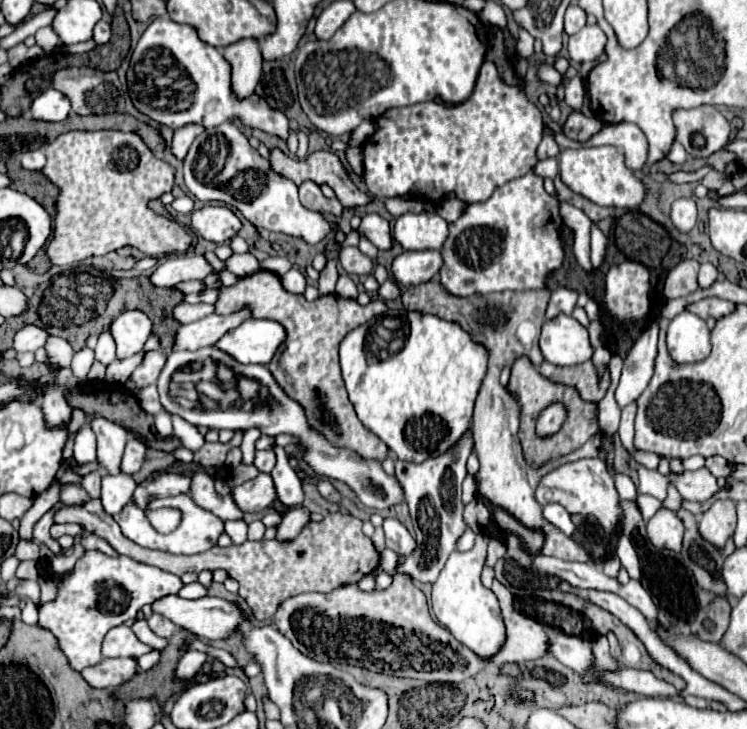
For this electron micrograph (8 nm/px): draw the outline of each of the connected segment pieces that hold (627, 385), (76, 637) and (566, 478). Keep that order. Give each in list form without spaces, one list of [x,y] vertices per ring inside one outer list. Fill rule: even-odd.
[[[653,321],[629,349],[619,387],[615,391],[615,401],[619,407],[633,403],[647,387],[649,377],[653,375],[653,361],[657,355],[659,329],[661,329],[661,323]]]
[[[85,551],[83,557],[77,559],[73,571],[57,575],[57,573],[51,573],[49,569],[45,569],[45,575],[51,577],[53,583],[57,585],[57,597],[49,603],[39,605],[37,625],[55,635],[61,651],[65,653],[65,657],[69,659],[69,665],[75,671],[83,671],[85,667],[93,667],[93,665],[101,663],[101,659],[103,659],[101,645],[103,645],[107,631],[123,625],[125,621],[137,619],[137,613],[145,605],[153,605],[155,601],[163,599],[165,595],[177,595],[179,589],[183,587],[181,579],[173,573],[161,571],[151,565],[141,565],[123,555],[107,557],[101,551]],[[111,585],[121,585],[129,593],[129,607],[121,615],[115,615],[111,611],[97,607],[97,591],[107,589]]]
[[[581,459],[575,463],[565,463],[559,469],[547,473],[535,493],[537,501],[541,505],[549,503],[559,503],[563,505],[569,513],[581,513],[581,515],[593,515],[601,523],[605,531],[615,531],[615,527],[623,519],[623,507],[619,493],[615,489],[615,481],[607,471],[607,465],[603,459]]]

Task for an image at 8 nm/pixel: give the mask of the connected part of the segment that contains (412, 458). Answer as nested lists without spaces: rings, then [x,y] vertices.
[[[389,311],[399,321],[395,331],[385,329],[379,319],[353,329],[341,343],[343,381],[363,425],[373,431],[403,461],[423,463],[435,453],[447,453],[471,429],[473,407],[487,373],[489,351],[455,321],[423,315],[417,311]]]

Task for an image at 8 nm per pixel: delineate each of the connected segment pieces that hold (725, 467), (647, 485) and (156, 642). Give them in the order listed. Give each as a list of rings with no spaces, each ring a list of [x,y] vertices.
[[[709,457],[707,459],[707,469],[715,477],[729,477],[731,475],[731,465],[723,457]]]
[[[629,453],[629,467],[639,475],[639,489],[637,493],[649,493],[657,497],[661,503],[667,499],[667,479],[659,469],[647,469],[635,461],[633,453]]]
[[[137,619],[135,621],[135,625],[131,627],[133,629],[133,633],[145,643],[145,645],[149,645],[149,647],[155,647],[155,649],[163,649],[165,645],[167,645],[167,641],[165,639],[161,639],[161,637],[157,637],[149,627],[147,627],[147,623],[145,623],[145,619]]]

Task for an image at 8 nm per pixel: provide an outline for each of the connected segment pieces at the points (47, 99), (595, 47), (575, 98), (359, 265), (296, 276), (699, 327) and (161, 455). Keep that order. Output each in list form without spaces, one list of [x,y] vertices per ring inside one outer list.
[[[47,89],[39,93],[31,105],[31,115],[37,121],[51,121],[51,123],[65,121],[69,111],[71,111],[69,99],[57,89]]]
[[[585,25],[579,33],[569,37],[571,61],[583,63],[583,61],[597,59],[603,53],[605,43],[607,43],[607,37],[599,25]]]
[[[575,75],[567,87],[565,87],[565,103],[573,109],[573,111],[579,111],[581,105],[583,105],[583,97],[585,97],[585,85],[583,85],[583,79],[579,75]]]
[[[341,247],[339,261],[347,273],[369,275],[373,271],[373,261],[359,251],[359,247]]]
[[[291,267],[285,275],[281,275],[281,285],[289,293],[303,293],[305,291],[305,275],[297,267]]]
[[[689,311],[679,313],[667,325],[667,347],[677,363],[703,361],[711,351],[707,323]]]
[[[148,448],[147,450],[143,467],[139,472],[135,473],[135,475],[132,475],[137,484],[146,480],[155,471],[163,470],[176,461],[171,453],[151,448]]]

